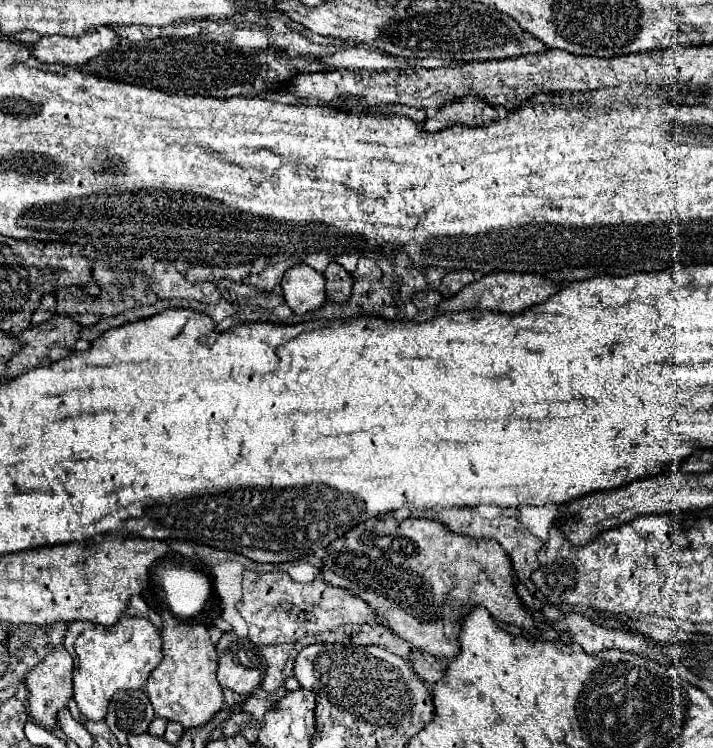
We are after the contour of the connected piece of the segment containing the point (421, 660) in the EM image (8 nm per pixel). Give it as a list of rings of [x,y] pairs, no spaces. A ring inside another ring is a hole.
[[[421,651],[411,654],[409,663],[411,663],[411,667],[415,669],[415,673],[417,673],[423,681],[427,681],[429,685],[433,685],[435,681],[439,681],[439,679],[443,677],[445,669],[447,669],[447,665],[445,665],[447,661],[437,659],[437,657],[429,655],[429,653],[421,653]]]

